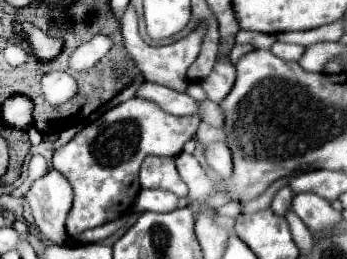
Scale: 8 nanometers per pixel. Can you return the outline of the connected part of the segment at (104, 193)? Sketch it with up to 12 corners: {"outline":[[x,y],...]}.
{"outline":[[135,97],[53,155],[69,233],[131,211],[147,155],[175,157],[199,115]]}

